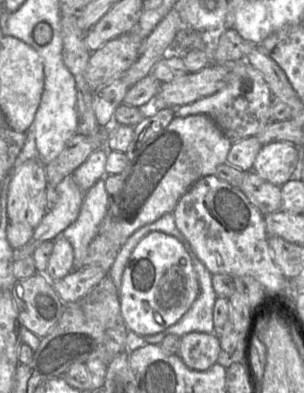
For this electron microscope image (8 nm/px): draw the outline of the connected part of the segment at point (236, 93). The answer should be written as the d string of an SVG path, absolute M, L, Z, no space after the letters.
M246 60L219 65L227 66L229 69L230 80L228 84L210 96L176 108L175 114L176 117L196 114L207 115L233 144L242 139L256 136L271 123L270 104L273 94L261 73Z

